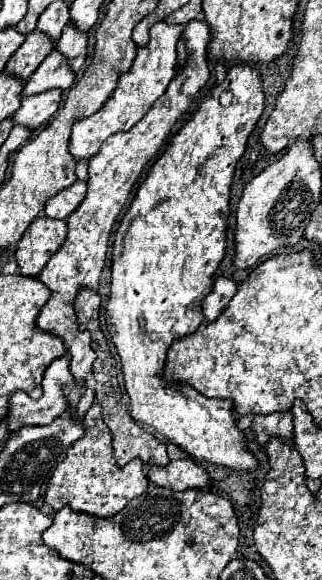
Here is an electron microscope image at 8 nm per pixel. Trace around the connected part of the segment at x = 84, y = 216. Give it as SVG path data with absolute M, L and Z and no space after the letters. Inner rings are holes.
M192 20L186 24L186 30L184 30L186 62L184 62L184 66L180 68L176 78L170 82L164 96L158 98L158 102L148 110L148 114L130 132L110 136L100 146L98 156L92 156L92 160L88 162L88 176L90 176L88 178L88 194L82 200L82 204L66 220L68 236L66 236L62 248L48 260L48 264L44 266L44 270L38 276L52 290L52 298L42 308L36 324L38 324L38 328L62 338L64 346L72 358L70 370L76 378L76 386L72 390L64 388L70 408L80 400L80 394L84 392L86 374L92 370L92 364L96 360L96 354L90 346L90 332L82 332L80 322L76 320L74 296L76 296L78 288L82 288L82 286L88 286L92 290L98 288L98 280L100 280L102 268L104 268L112 226L114 226L118 214L122 212L134 184L138 182L144 168L152 160L158 158L160 150L164 148L164 144L168 142L168 138L172 134L172 128L188 114L198 92L208 84L210 70L198 70L198 64L206 60L210 38L212 38L212 30L206 20Z

